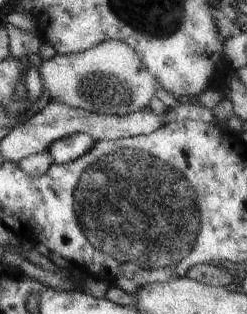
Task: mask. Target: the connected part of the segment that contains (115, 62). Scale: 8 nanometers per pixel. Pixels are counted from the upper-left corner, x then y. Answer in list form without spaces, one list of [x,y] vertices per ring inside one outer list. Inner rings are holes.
[[[106,39],[78,53],[56,53],[37,65],[42,79],[41,89],[46,89],[49,99],[66,107],[84,109],[90,113],[123,116],[147,109],[155,91],[160,89],[158,81],[142,67],[140,55],[124,41]]]

